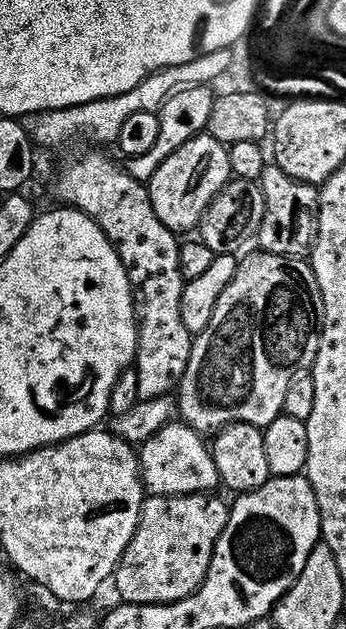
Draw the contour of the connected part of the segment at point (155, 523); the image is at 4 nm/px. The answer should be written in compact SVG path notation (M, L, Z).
M165 494L144 502L137 533L113 576L122 602L157 607L161 603L179 603L198 591L217 553L219 538L227 528L228 504L213 496Z

